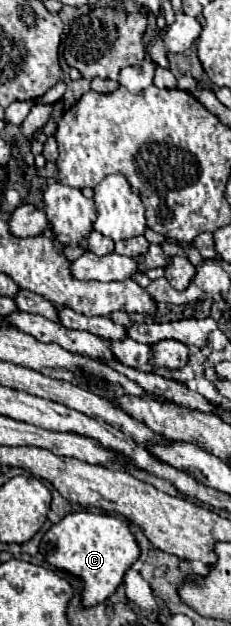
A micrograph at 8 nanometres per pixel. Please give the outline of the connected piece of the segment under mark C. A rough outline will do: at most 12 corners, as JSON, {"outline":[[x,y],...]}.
{"outline":[[88,509],[40,541],[56,569],[104,603],[140,555],[130,525]]}

